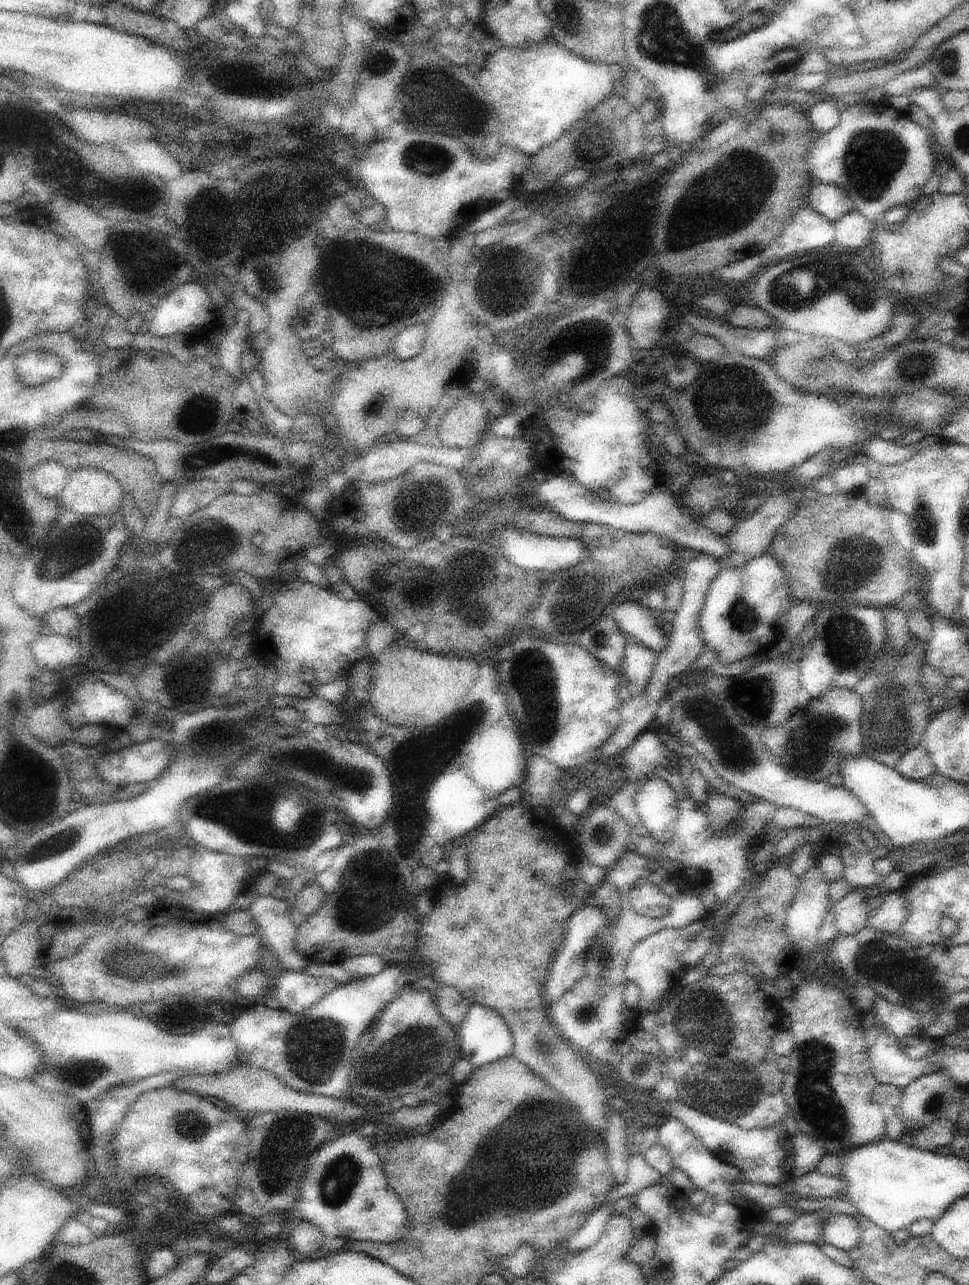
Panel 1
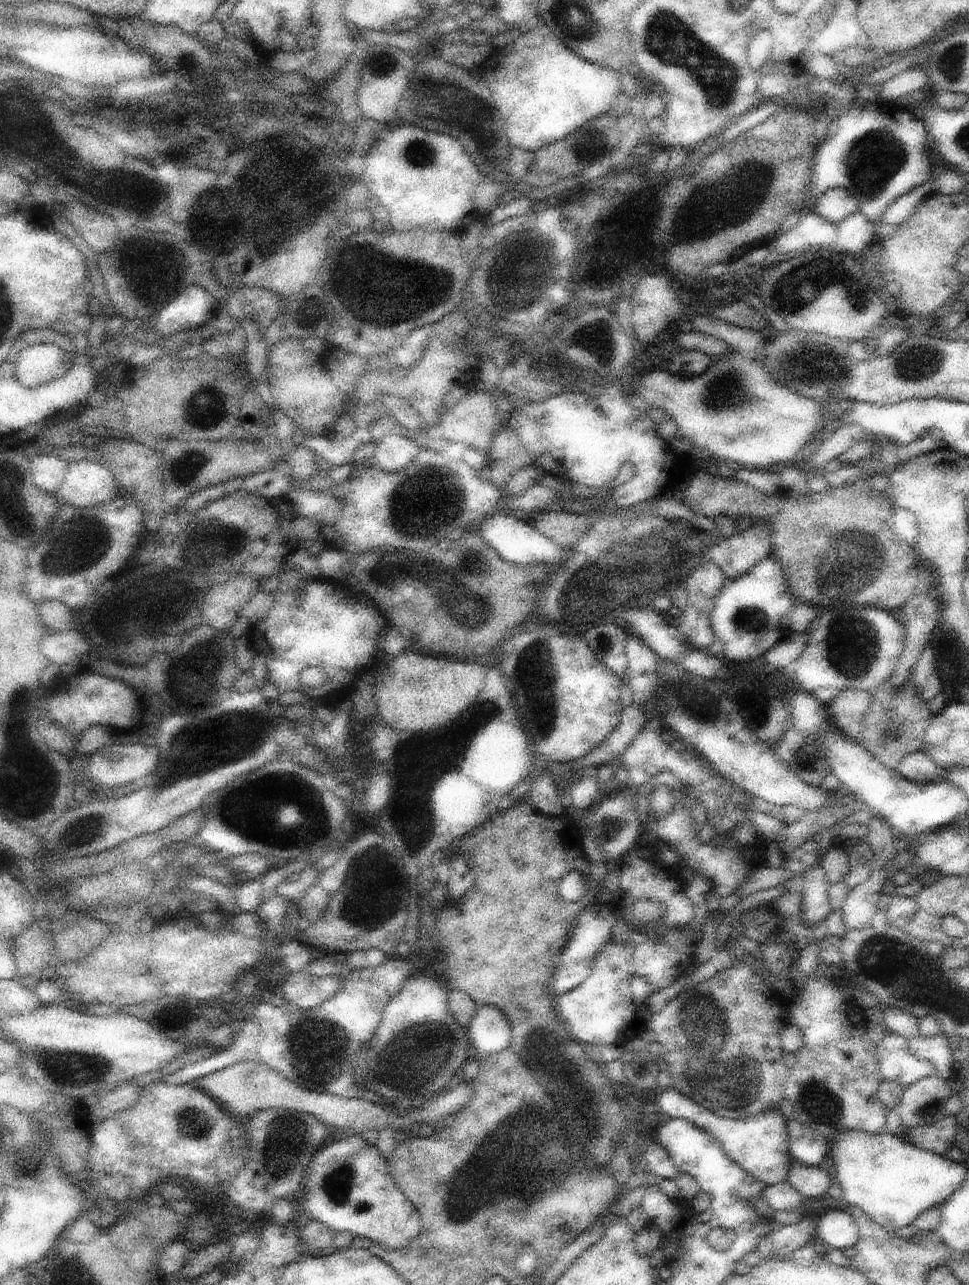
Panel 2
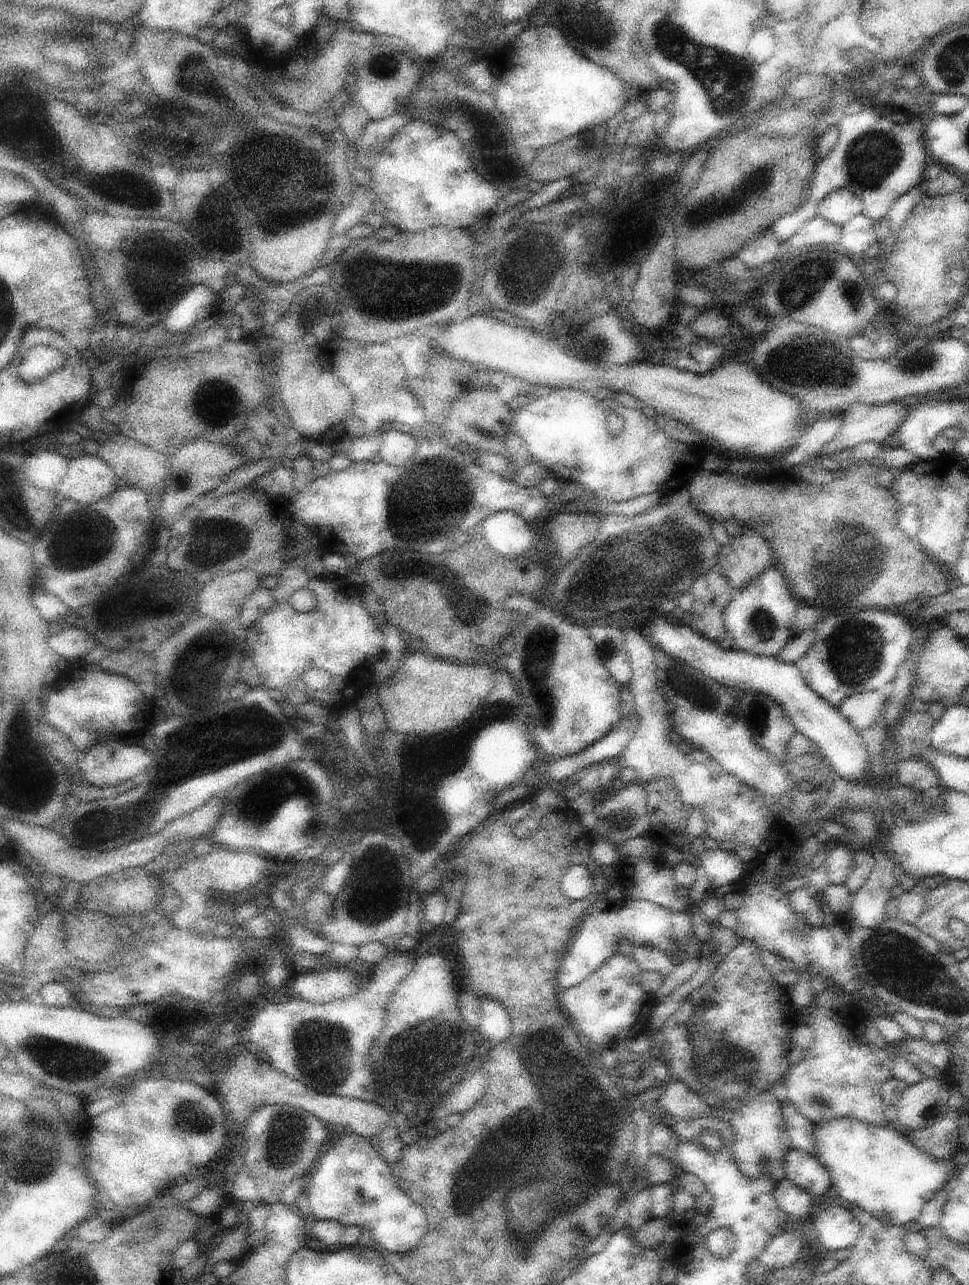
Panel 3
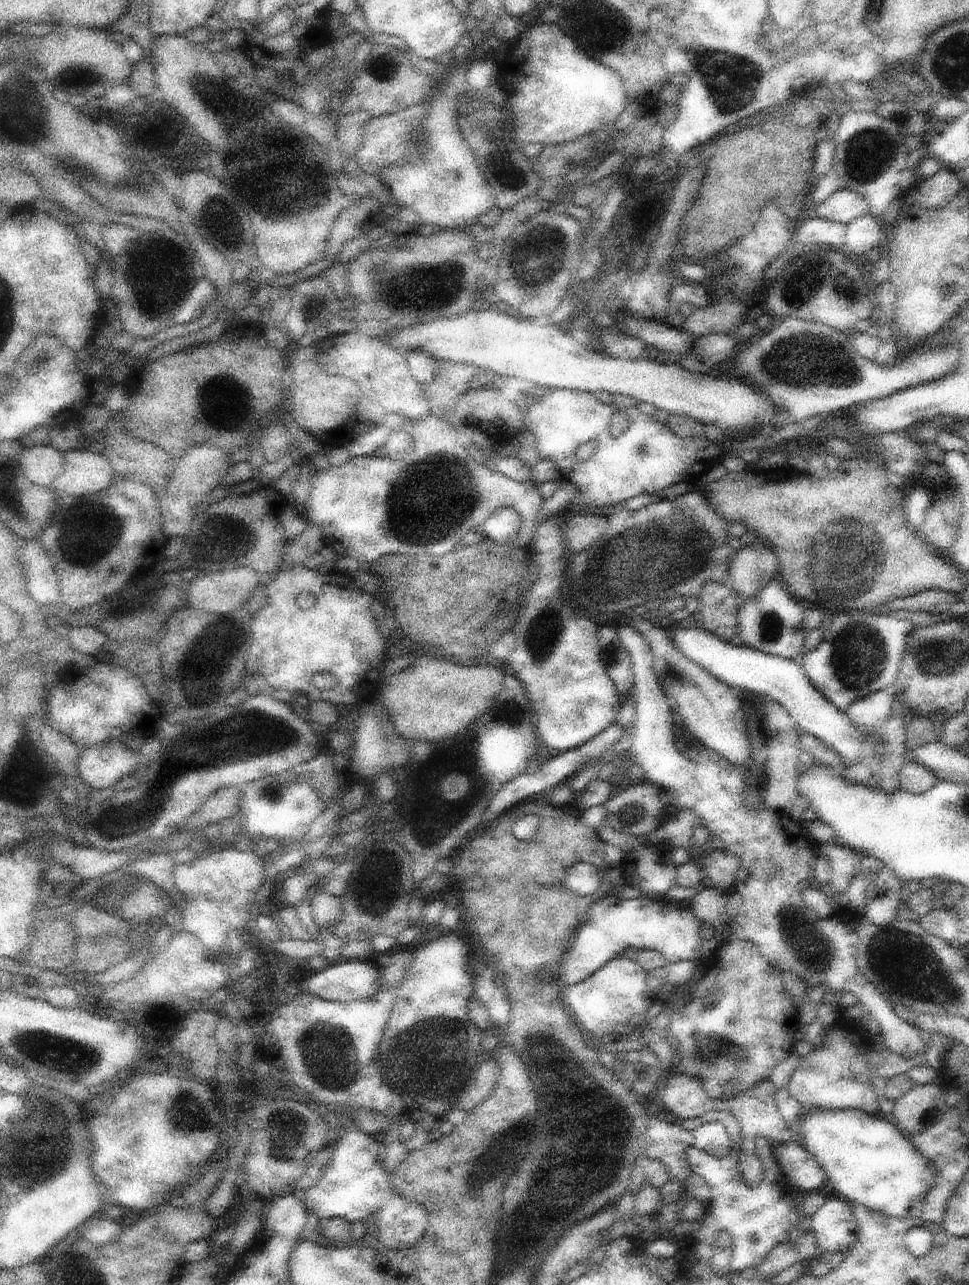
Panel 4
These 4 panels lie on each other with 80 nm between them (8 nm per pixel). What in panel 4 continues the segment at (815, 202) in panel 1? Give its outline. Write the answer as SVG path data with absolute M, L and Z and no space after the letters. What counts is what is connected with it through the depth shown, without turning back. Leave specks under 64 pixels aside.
M842 189L831 194L815 208L816 216L850 224L853 220L871 214L870 203L859 192Z

